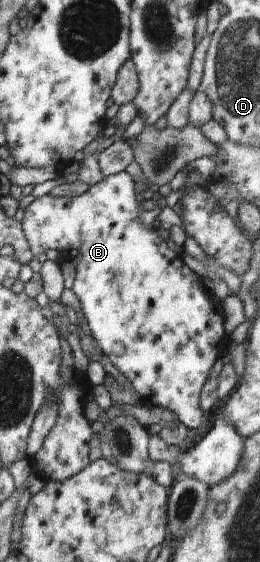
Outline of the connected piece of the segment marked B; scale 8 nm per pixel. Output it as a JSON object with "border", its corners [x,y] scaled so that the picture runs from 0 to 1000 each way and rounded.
{"border":[[[462,306],[415,315],[396,315],[373,327],[350,329],[342,336],[315,347],[292,351],[212,352],[192,345],[138,352],[108,365],[81,391],[81,406],[92,422],[108,431],[112,443],[138,457],[154,450],[177,448],[181,443],[215,443],[215,447],[246,447],[269,454],[277,468],[292,472],[292,493],[269,509],[273,516],[292,523],[312,543],[312,553],[323,555],[331,575],[338,575],[350,589],[350,600],[373,610],[373,617],[388,628],[423,639],[423,646],[500,678],[512,696],[577,722],[631,724],[646,731],[677,737],[677,747],[696,749],[723,763],[758,763],[777,753],[785,733],[769,728],[769,694],[777,685],[804,674],[808,657],[831,641],[877,628],[885,607],[877,593],[865,587],[865,564],[858,560],[858,537],[827,528],[815,516],[804,516],[765,489],[754,489],[723,473],[712,472],[688,452],[654,445],[631,425],[600,415],[604,402],[592,407],[562,407],[531,390],[535,375],[546,375],[538,365],[523,359],[519,336],[527,335],[519,322],[492,311],[492,306]]]}

